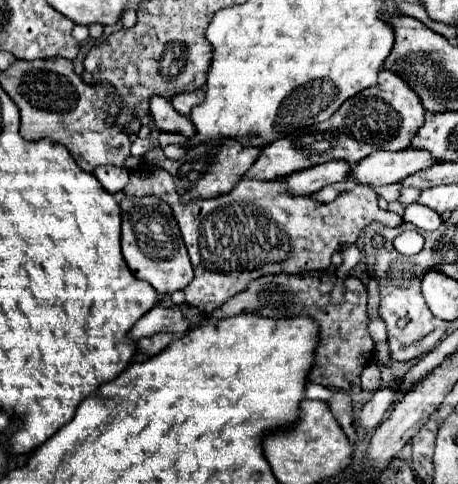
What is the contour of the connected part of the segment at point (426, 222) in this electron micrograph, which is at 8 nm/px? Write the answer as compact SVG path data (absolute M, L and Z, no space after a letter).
M413 202L413 204L409 204L409 206L405 208L403 220L415 224L417 228L421 228L421 230L425 230L425 232L433 232L433 230L437 230L439 224L441 224L441 218L439 218L439 214L437 214L435 210L429 210L427 206L421 206L421 204L417 204L417 202Z

